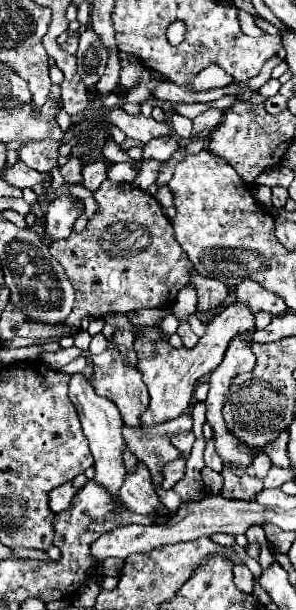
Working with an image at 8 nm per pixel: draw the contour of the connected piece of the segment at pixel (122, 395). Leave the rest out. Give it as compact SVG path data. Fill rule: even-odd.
M109 346L99 356L93 356L93 374L91 374L89 380L91 380L97 394L115 402L115 406L119 408L121 418L127 426L137 426L139 424L139 414L143 414L143 410L147 410L147 402L149 402L147 386L141 380L139 370L135 366L125 364L123 356L117 352L115 346Z

